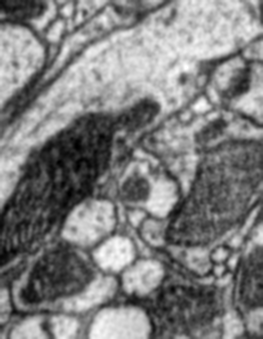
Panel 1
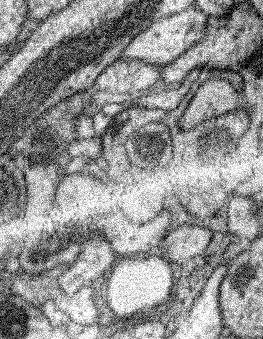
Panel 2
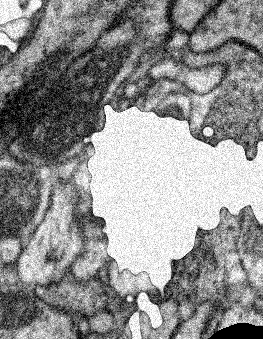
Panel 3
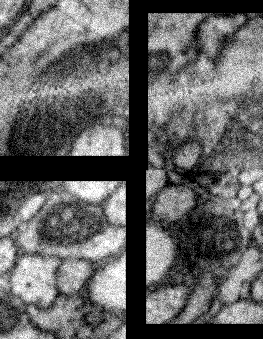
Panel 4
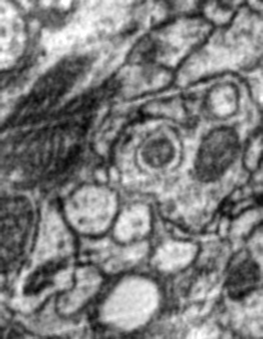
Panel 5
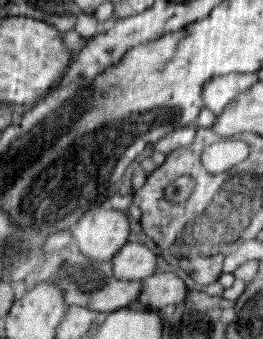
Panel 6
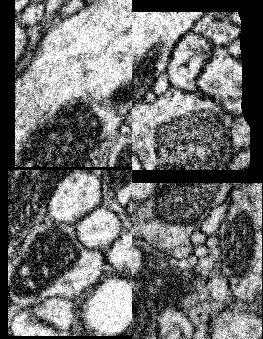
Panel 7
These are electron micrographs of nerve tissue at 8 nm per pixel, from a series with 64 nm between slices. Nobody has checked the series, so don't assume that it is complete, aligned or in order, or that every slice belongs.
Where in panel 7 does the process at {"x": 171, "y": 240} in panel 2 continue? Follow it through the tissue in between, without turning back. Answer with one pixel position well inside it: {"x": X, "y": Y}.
{"x": 130, "y": 250}

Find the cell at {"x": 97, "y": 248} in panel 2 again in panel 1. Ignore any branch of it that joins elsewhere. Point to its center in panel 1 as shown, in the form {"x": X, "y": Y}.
{"x": 66, "y": 330}

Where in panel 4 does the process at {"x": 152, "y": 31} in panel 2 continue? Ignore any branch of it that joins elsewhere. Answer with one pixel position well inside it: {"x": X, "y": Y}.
{"x": 215, "y": 32}

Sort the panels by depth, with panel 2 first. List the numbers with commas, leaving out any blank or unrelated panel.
2, 5, 3, 6, 4, 1, 7

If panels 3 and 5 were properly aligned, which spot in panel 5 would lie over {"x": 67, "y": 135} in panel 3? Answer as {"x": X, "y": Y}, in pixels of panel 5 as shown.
{"x": 56, "y": 169}

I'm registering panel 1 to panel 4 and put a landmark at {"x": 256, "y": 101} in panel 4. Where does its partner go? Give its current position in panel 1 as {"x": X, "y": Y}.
{"x": 230, "y": 147}

